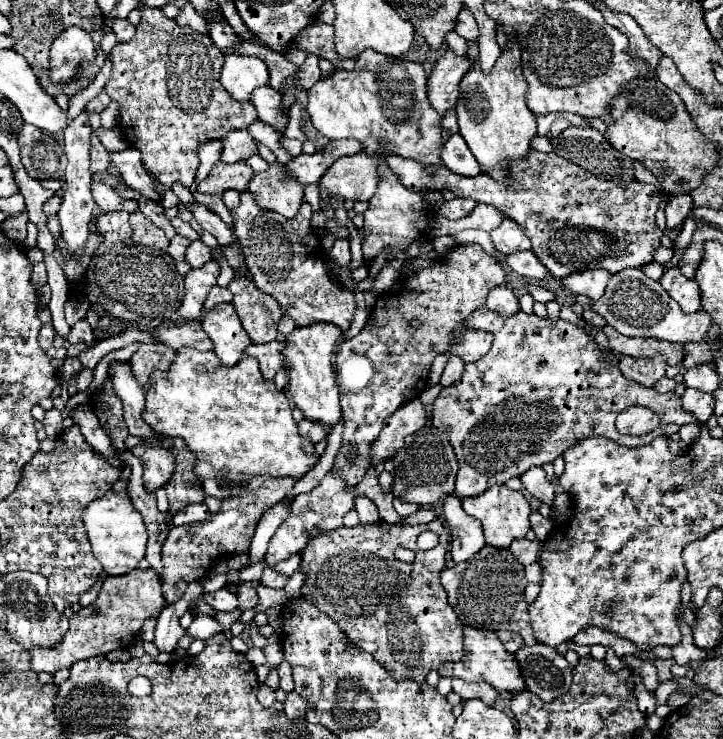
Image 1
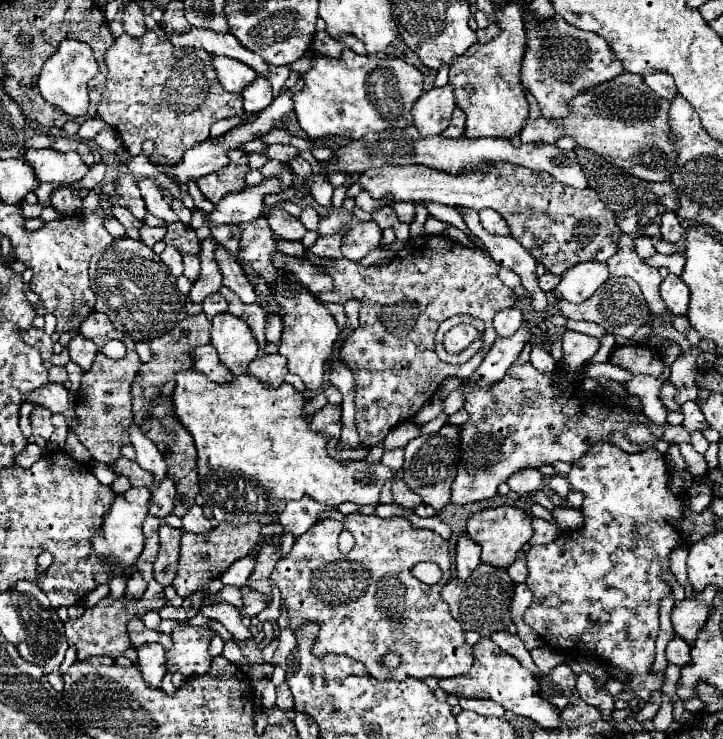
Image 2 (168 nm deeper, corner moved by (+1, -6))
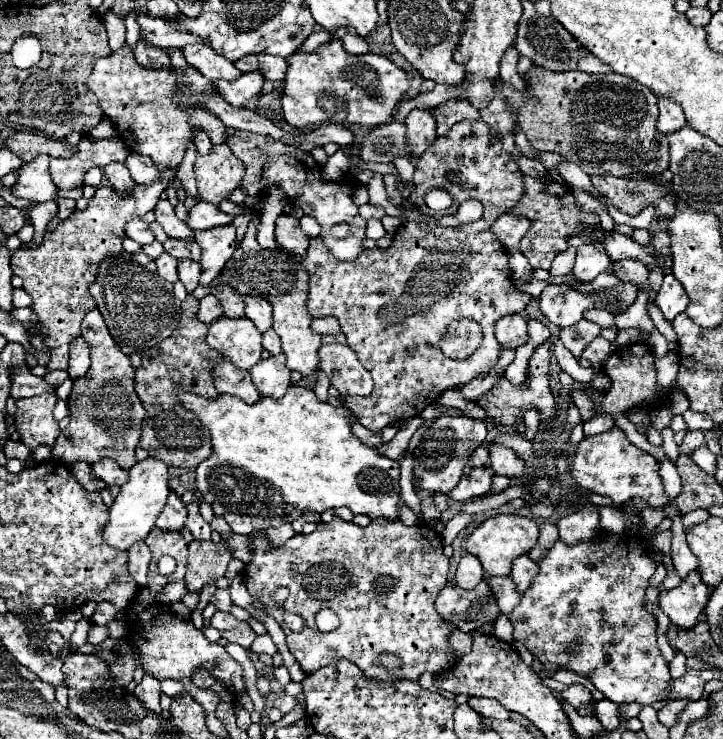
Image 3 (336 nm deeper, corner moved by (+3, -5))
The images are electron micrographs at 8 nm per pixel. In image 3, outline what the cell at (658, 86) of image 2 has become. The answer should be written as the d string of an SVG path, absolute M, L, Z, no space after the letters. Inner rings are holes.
M658 99L658 107L660 107L660 119L658 119L658 129L662 133L668 133L668 131L674 131L674 129L680 129L686 121L684 113L682 113L682 107L672 101L672 99Z

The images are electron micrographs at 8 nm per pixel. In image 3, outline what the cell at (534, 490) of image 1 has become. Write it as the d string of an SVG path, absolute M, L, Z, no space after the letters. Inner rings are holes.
M492 443L490 445L490 461L492 461L492 467L498 475L506 475L510 479L526 477L528 465L508 447Z

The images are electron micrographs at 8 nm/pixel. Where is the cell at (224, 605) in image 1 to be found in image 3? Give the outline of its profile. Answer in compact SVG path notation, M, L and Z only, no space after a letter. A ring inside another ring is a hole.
M216 611L212 617L212 627L216 627L226 641L234 641L244 649L250 649L252 641L256 639L256 633L252 631L252 627L246 621L238 621L232 613Z

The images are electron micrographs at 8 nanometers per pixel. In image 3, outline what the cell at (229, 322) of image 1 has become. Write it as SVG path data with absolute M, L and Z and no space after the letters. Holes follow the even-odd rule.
M220 317L212 321L208 325L206 343L244 371L250 371L260 361L262 333L246 317Z

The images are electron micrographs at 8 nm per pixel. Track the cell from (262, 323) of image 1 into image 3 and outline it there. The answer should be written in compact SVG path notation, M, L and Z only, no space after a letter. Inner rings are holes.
M218 283L216 287L212 287L212 293L220 299L226 317L244 317L244 303L230 285Z

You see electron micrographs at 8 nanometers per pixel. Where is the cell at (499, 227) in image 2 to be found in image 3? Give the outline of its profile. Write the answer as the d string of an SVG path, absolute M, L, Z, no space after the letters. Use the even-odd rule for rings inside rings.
M500 215L494 223L492 223L492 233L500 239L502 245L506 247L518 247L520 239L524 237L524 233L530 229L530 221L524 217L516 217L516 215Z

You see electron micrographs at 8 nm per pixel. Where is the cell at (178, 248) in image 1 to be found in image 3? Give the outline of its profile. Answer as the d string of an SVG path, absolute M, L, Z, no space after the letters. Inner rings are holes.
M166 251L156 259L156 267L158 267L160 277L164 277L164 279L170 281L170 283L176 283L176 281L178 281L176 265L178 265L178 261L176 261L172 255L168 255Z

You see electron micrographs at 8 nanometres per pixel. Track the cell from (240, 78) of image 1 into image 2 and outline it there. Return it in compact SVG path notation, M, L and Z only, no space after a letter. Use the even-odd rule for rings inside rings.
M210 54L210 56L212 56L216 78L228 92L242 92L258 76L250 66L236 62L234 58L224 58L216 54Z

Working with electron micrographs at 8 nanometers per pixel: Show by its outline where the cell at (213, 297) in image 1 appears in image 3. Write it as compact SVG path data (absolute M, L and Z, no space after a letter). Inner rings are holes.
M206 295L204 299L200 299L200 309L198 309L198 319L202 323L212 323L214 319L218 319L222 315L222 305L214 295Z

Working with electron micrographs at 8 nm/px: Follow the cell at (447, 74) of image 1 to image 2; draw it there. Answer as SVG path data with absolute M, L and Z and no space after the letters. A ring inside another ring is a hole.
M452 86L434 88L418 98L412 110L414 126L418 128L420 136L438 136L450 126L450 118L454 112L454 96Z

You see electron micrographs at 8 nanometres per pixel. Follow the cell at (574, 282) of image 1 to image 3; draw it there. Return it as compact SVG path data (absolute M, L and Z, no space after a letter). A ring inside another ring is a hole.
M582 245L578 247L572 275L582 283L590 283L592 279L596 279L596 275L606 271L608 267L610 267L610 257L606 255L606 251L598 251L592 245Z

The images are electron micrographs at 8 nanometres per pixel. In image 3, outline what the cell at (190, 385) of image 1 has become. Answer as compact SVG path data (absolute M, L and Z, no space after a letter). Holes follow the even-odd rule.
M290 385L288 387L288 393L280 399L274 399L274 397L260 397L256 403L248 405L244 401L240 401L238 397L232 397L232 395L218 395L216 399L206 399L202 395L196 395L196 393L180 393L180 403L192 411L200 421L202 425L208 429L210 437L212 437L212 455L202 461L196 469L196 485L198 485L198 491L200 495L204 497L204 501L214 509L214 515L216 517L224 517L224 521L232 527L234 533L242 533L242 535L248 535L248 533L254 533L254 531L260 531L260 529L268 529L268 527L280 527L284 523L284 517L286 515L292 515L292 513L304 513L304 511L316 511L316 513L322 513L326 509L338 509L338 507L348 507L352 513L366 513L370 515L372 519L376 517L386 517L386 519L398 519L398 501L400 501L400 487L398 487L398 479L400 479L400 465L398 461L392 461L380 453L376 453L376 449L372 447L366 447L364 443L360 443L358 437L352 435L350 431L350 419L354 415L350 415L348 409L344 407L332 407L330 403L322 403L318 401L318 397L314 395L314 391L310 389L304 389L304 387L298 387L298 385Z

